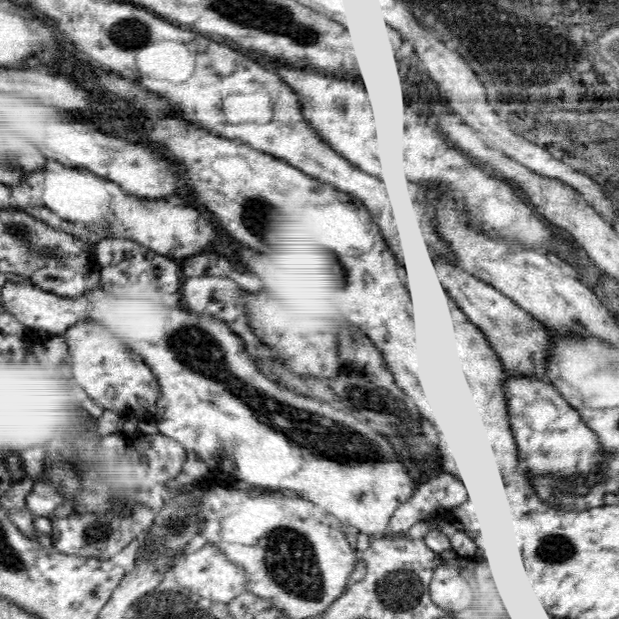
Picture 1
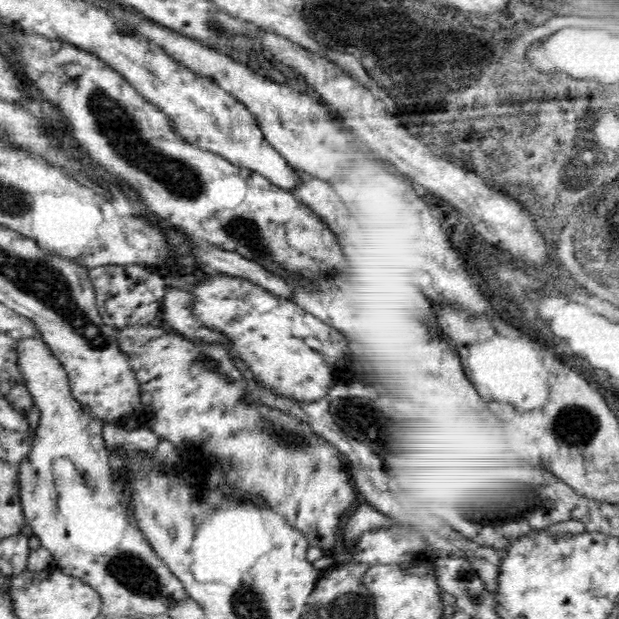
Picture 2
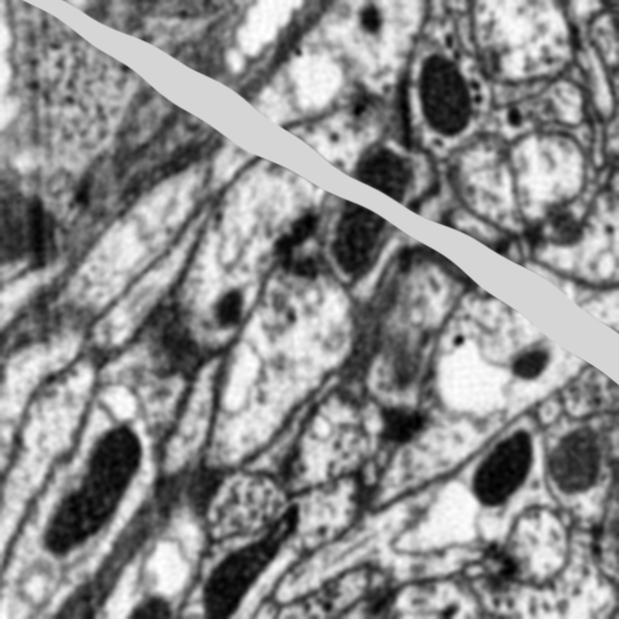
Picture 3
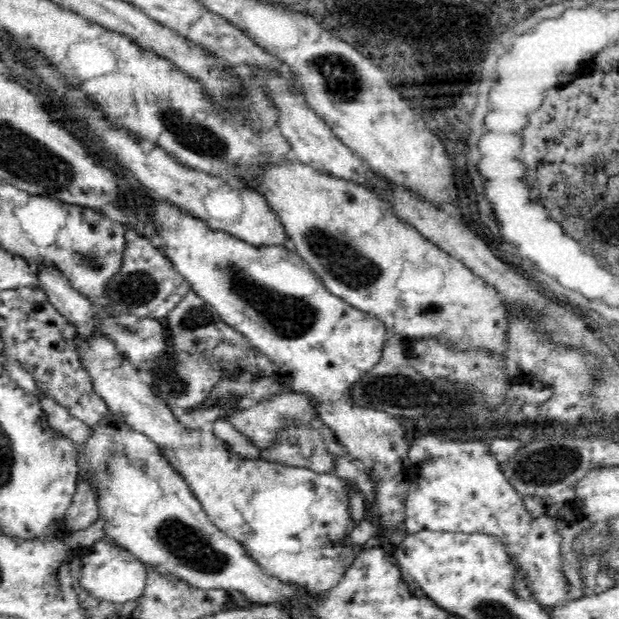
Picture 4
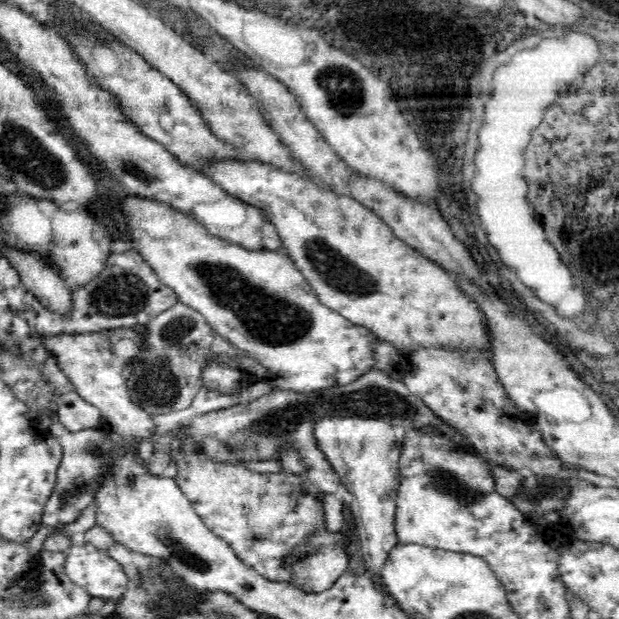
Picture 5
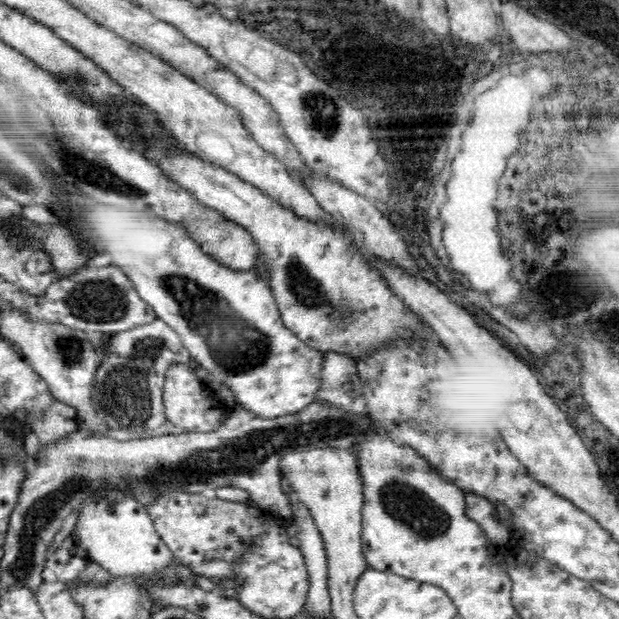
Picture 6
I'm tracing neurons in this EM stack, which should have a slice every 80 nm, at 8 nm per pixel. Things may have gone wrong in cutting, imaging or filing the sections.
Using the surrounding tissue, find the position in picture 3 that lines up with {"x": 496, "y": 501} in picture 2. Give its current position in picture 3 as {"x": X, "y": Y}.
{"x": 442, "y": 99}

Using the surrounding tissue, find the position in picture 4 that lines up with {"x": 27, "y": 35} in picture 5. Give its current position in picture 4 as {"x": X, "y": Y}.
{"x": 11, "y": 41}

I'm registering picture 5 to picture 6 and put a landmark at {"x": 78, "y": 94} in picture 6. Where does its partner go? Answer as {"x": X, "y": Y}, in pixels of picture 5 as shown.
{"x": 112, "y": 76}

